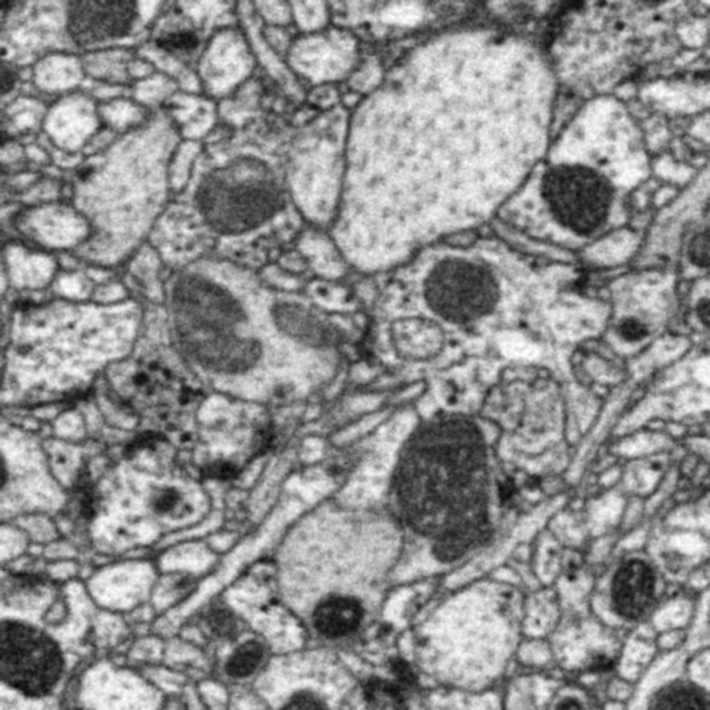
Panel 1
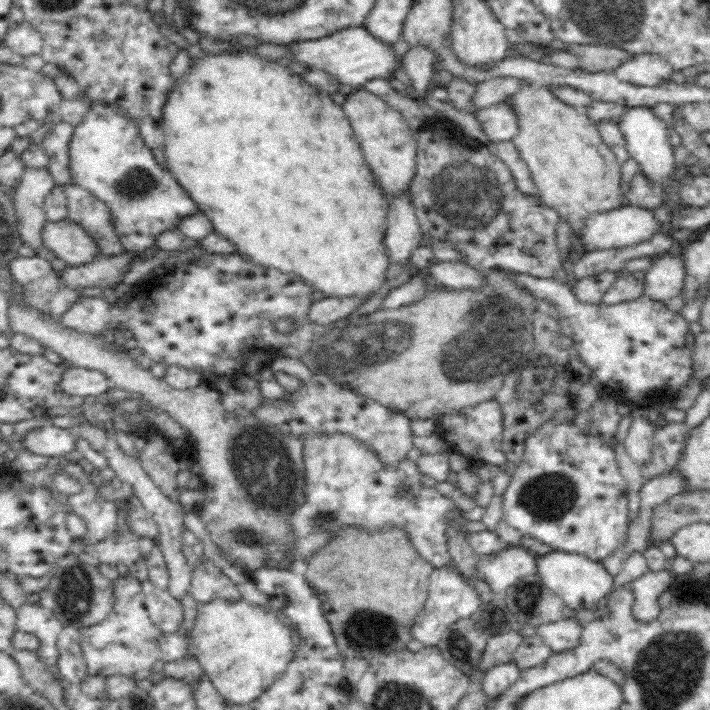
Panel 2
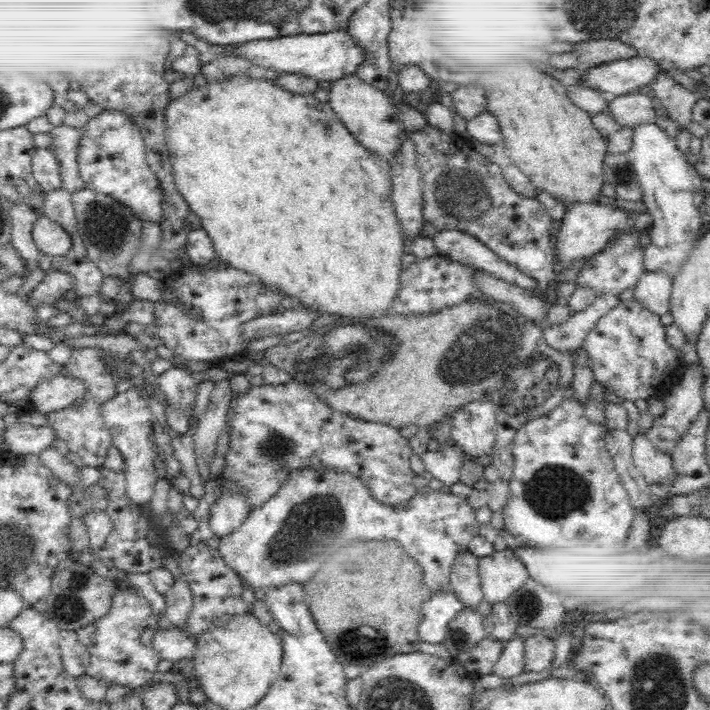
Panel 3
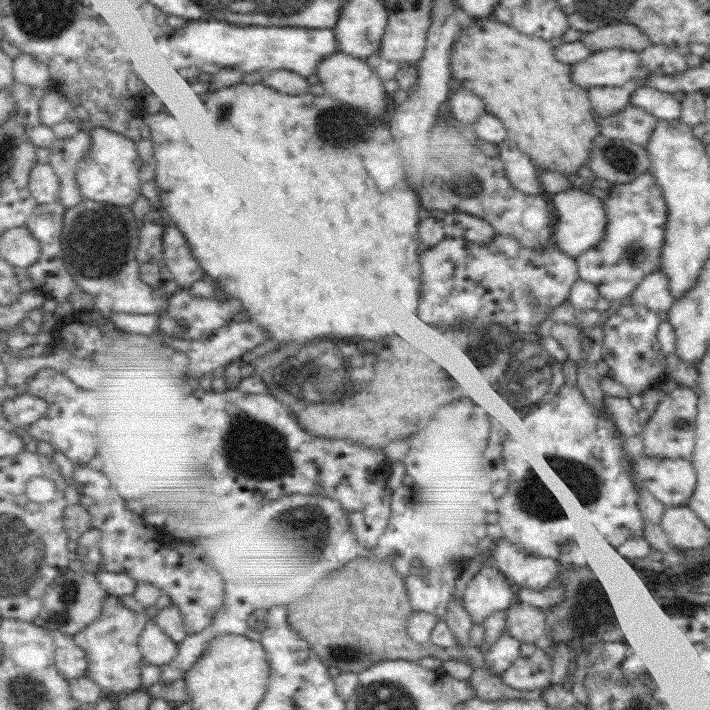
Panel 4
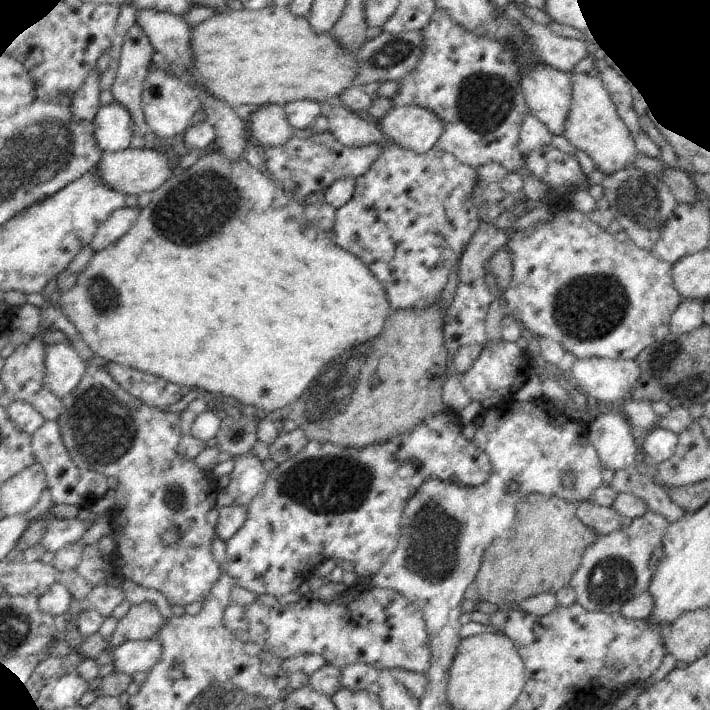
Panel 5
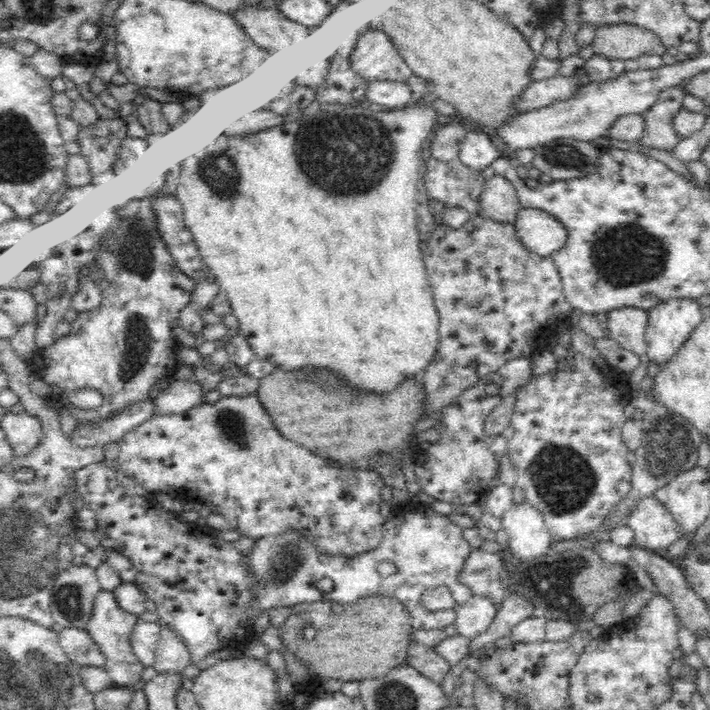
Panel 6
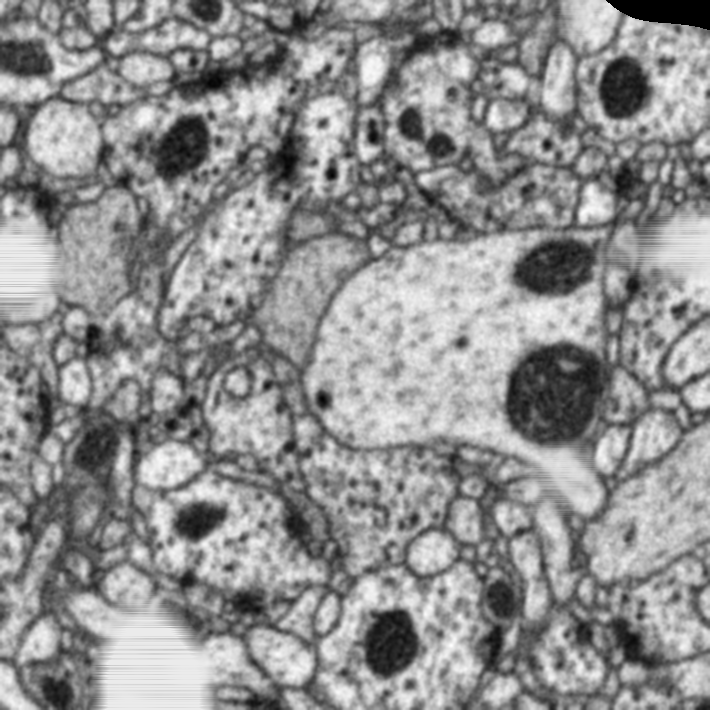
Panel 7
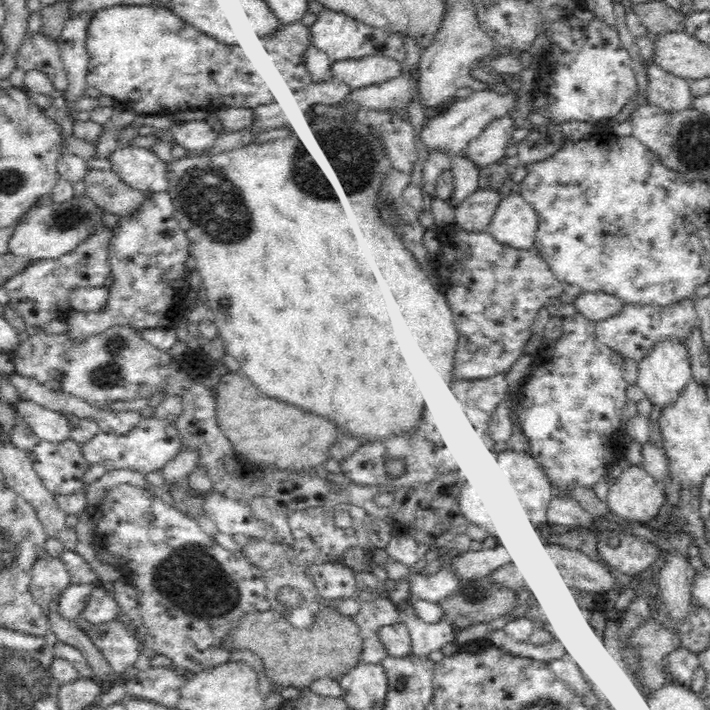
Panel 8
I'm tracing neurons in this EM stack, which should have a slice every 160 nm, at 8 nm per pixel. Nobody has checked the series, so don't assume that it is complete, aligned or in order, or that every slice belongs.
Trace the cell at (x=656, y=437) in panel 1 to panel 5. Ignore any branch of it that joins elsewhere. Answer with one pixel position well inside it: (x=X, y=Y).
(x=133, y=657)

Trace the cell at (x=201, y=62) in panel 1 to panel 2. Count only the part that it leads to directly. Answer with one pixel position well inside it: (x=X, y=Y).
(x=479, y=41)

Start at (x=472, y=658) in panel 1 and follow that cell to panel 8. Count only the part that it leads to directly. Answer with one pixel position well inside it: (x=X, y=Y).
(x=226, y=701)

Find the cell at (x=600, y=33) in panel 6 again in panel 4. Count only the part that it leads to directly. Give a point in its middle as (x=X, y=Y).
(x=626, y=37)

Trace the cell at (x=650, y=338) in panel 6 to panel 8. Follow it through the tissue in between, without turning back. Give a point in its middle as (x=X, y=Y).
(x=662, y=372)

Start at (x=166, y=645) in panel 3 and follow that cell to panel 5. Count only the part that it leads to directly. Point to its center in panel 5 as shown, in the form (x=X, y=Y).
(x=399, y=702)

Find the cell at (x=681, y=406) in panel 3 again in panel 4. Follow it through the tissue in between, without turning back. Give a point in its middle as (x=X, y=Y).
(x=672, y=431)

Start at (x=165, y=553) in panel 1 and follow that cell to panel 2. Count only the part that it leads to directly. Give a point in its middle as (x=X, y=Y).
(x=502, y=569)

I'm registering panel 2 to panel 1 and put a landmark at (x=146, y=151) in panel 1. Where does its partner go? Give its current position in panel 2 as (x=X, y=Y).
(x=563, y=151)

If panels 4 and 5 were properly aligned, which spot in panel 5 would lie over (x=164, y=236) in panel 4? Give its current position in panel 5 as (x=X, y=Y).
(x=136, y=381)

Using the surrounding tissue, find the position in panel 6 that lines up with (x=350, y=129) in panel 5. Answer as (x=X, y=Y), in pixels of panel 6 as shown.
(x=506, y=188)

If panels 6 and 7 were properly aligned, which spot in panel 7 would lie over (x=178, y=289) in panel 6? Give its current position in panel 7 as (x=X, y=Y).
(x=479, y=199)

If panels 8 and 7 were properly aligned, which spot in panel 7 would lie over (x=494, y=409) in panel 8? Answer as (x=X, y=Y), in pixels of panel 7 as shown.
(x=262, y=464)

